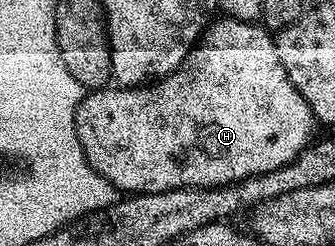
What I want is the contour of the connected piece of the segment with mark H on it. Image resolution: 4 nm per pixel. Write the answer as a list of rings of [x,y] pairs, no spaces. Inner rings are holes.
[[[223,16],[222,21],[215,20],[202,34],[197,45],[191,49],[186,61],[175,73],[153,83],[137,87],[103,87],[87,92],[78,105],[78,138],[82,144],[88,163],[104,179],[114,184],[114,188],[126,195],[139,193],[163,193],[173,189],[215,189],[218,185],[235,185],[245,177],[259,177],[268,171],[276,171],[280,167],[290,165],[311,144],[315,136],[316,120],[312,107],[296,91],[284,63],[280,63],[278,52],[274,46],[274,38],[269,29],[252,21],[237,21],[235,17]]]

